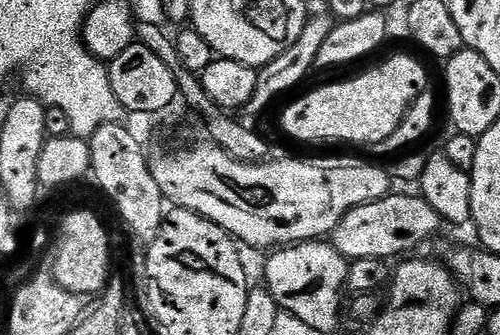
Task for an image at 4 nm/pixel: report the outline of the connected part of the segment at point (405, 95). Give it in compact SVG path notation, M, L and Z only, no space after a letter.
M396 56L353 80L344 80L341 84L328 84L325 88L316 88L296 100L284 112L284 132L292 140L305 140L312 144L315 140L341 140L344 144L365 144L371 146L382 142L382 138L390 138L394 130L402 122L408 107L415 100L429 91L428 72L412 56Z

